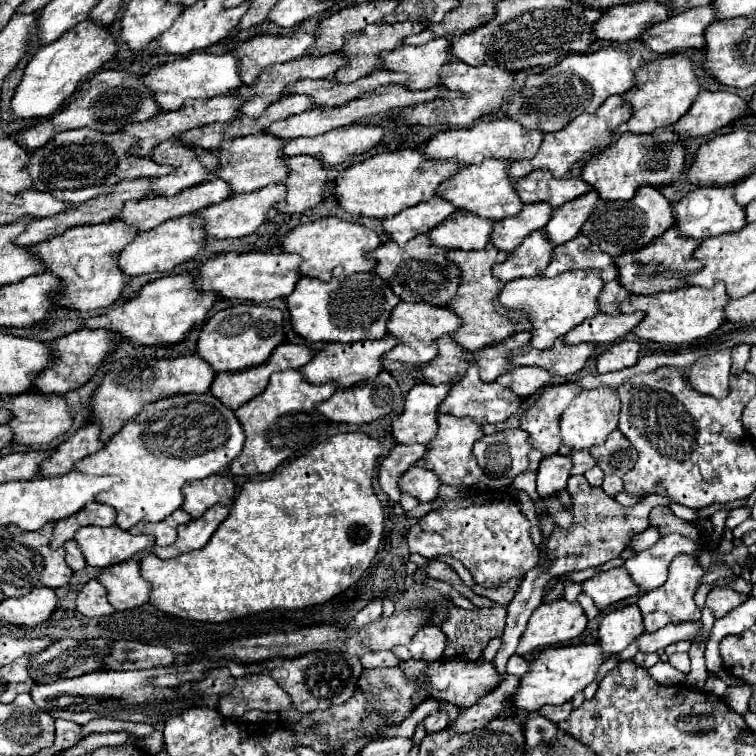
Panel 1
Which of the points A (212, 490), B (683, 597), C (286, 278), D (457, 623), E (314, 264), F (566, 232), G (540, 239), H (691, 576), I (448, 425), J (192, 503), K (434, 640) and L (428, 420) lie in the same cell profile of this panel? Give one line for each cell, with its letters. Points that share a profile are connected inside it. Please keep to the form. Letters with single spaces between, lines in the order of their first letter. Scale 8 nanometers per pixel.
A J
B H
C
D
E
F
G
I
K
L

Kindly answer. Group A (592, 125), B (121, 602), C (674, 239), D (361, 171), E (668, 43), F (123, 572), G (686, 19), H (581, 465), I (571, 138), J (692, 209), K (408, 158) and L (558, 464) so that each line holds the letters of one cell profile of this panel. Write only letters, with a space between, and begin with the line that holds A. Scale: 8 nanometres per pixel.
A I
B F
C
D K
E G
H
J
L

